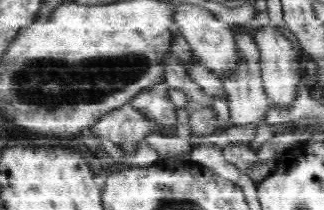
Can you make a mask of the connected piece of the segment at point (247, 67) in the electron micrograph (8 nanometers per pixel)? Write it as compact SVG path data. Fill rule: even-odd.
M237 34L236 40L242 57L242 64L239 66L237 75L234 75L234 78L223 81L224 88L229 94L230 123L235 127L251 127L251 125L257 127L259 124L266 123L272 108L272 103L264 90L259 48L256 41L249 34Z

